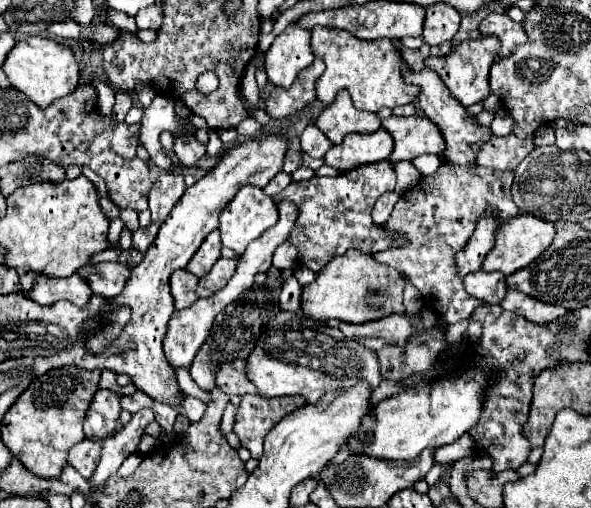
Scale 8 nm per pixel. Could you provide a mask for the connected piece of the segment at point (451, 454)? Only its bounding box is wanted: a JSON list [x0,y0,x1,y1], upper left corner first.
[435,434,473,464]

